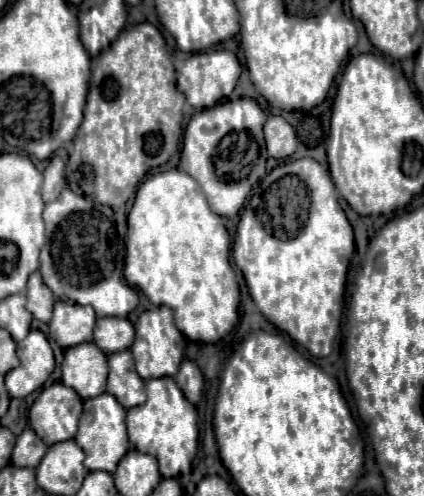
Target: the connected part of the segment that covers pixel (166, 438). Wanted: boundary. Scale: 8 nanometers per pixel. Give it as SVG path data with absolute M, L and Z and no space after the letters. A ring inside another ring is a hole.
M158 377L154 381L146 381L148 399L142 407L128 409L126 425L130 443L142 451L150 453L158 459L162 477L180 477L190 473L192 457L198 449L198 425L196 425L196 407L182 395L172 377ZM190 457L190 465L188 465Z

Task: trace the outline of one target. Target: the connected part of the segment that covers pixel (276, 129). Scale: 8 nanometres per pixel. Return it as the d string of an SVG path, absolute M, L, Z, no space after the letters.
M270 115L264 125L264 135L266 135L268 153L274 159L282 161L296 151L296 133L286 119L278 115Z

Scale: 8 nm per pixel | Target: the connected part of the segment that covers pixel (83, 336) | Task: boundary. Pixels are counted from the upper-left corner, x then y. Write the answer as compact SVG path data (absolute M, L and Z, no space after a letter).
M56 301L54 317L50 321L50 339L54 339L64 349L92 341L94 323L96 323L94 309L76 303Z

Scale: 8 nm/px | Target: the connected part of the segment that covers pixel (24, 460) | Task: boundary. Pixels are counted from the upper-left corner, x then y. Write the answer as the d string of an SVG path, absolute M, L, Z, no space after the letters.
M26 427L16 439L14 453L12 453L12 465L36 467L38 461L44 457L44 453L46 453L44 441L30 427Z

